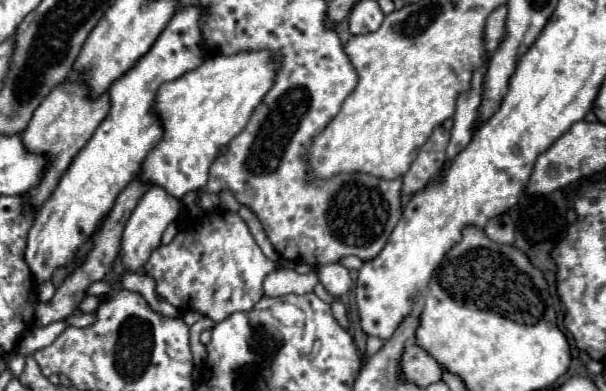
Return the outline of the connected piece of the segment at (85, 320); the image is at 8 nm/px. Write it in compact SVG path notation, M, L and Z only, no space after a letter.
M85 313L85 314L71 314L66 318L68 325L73 325L76 327L86 327L94 323L95 315L94 313Z

